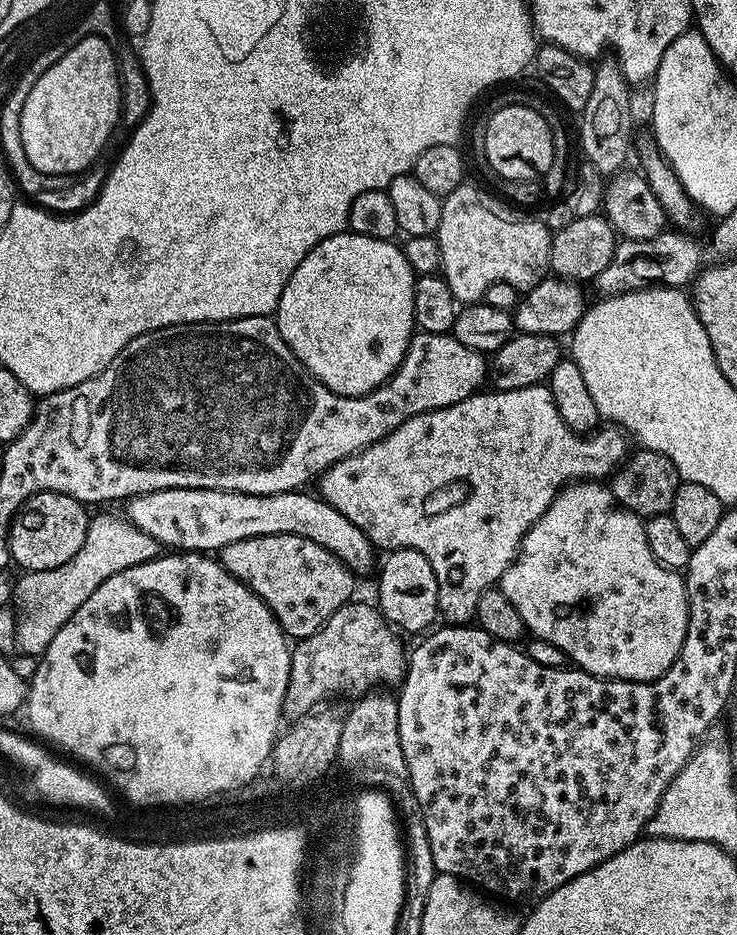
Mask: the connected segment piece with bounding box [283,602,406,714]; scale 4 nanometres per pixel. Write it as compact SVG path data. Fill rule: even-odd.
M356 603L343 604L314 635L303 637L297 643L300 645L291 649L292 669L288 675L288 693L284 695L285 713L307 713L323 701L320 700L323 696L348 688L359 680L403 681L406 652L396 641L397 633L371 603Z

